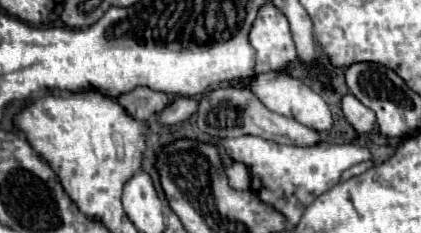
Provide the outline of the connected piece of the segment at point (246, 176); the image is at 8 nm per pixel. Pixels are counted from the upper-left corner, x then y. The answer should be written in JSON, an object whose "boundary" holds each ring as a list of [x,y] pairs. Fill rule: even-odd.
{"boundary":[[[232,163],[226,169],[226,175],[228,175],[230,185],[234,185],[234,189],[250,189],[250,173],[248,173],[246,165]]]}

